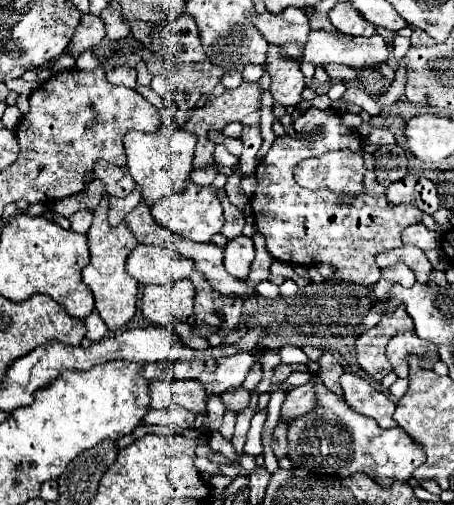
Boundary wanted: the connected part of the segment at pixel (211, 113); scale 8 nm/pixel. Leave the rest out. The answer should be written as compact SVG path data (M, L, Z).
M243 81L237 89L227 89L225 95L211 99L205 107L193 107L191 109L191 119L183 125L185 129L191 129L197 135L197 149L195 149L195 163L193 169L205 169L211 167L213 161L213 151L215 143L209 139L209 131L223 131L229 123L241 121L245 115L259 111L261 109L261 87L257 81Z

